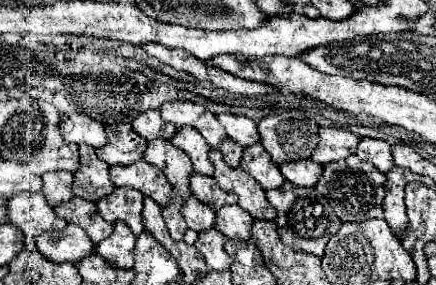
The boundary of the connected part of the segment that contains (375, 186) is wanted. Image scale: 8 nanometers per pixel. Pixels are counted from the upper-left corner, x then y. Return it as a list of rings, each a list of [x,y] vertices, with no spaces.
[[[358,156],[344,158],[342,162],[330,162],[324,166],[324,174],[316,184],[316,190],[328,198],[336,216],[342,222],[364,222],[370,218],[382,218],[382,198],[384,198],[386,176],[376,170],[370,162],[360,160]]]

